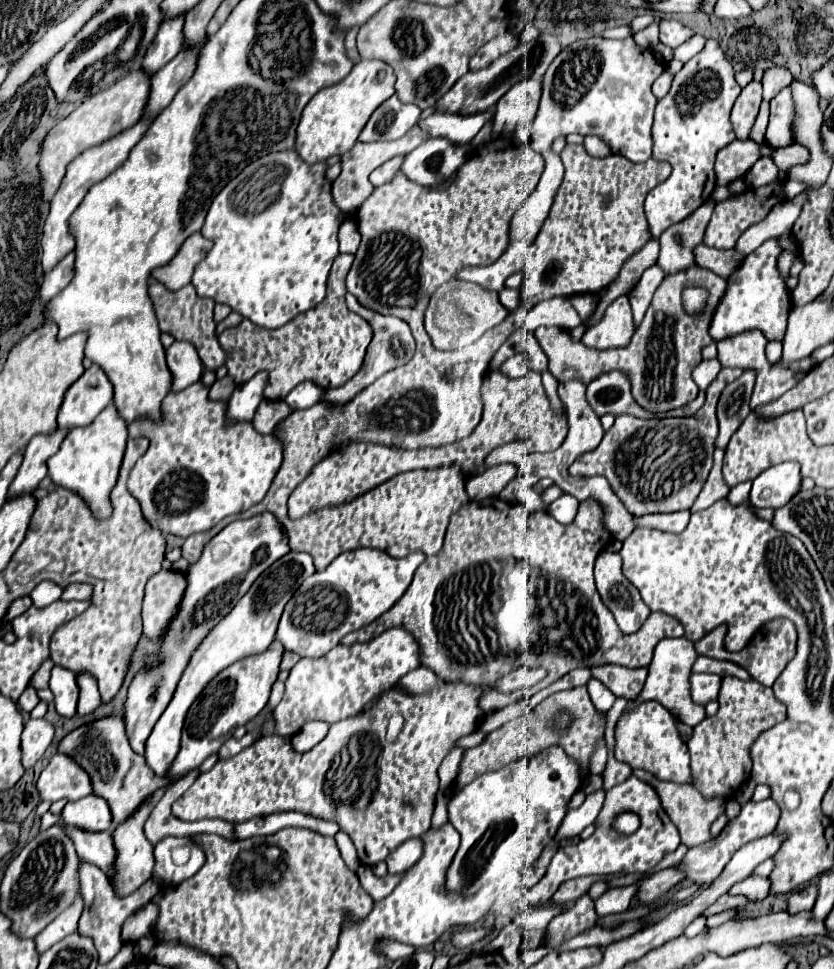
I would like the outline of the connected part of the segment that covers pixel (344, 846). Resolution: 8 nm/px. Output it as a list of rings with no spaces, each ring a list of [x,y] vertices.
[[[340,830],[334,838],[336,838],[336,842],[338,842],[338,848],[340,848],[340,852],[342,852],[342,858],[344,858],[346,866],[348,866],[352,872],[356,872],[356,870],[358,870],[358,866],[360,866],[360,862],[358,862],[356,848],[354,848],[354,844],[352,844],[350,836],[348,836],[348,834],[344,834],[344,832]]]

